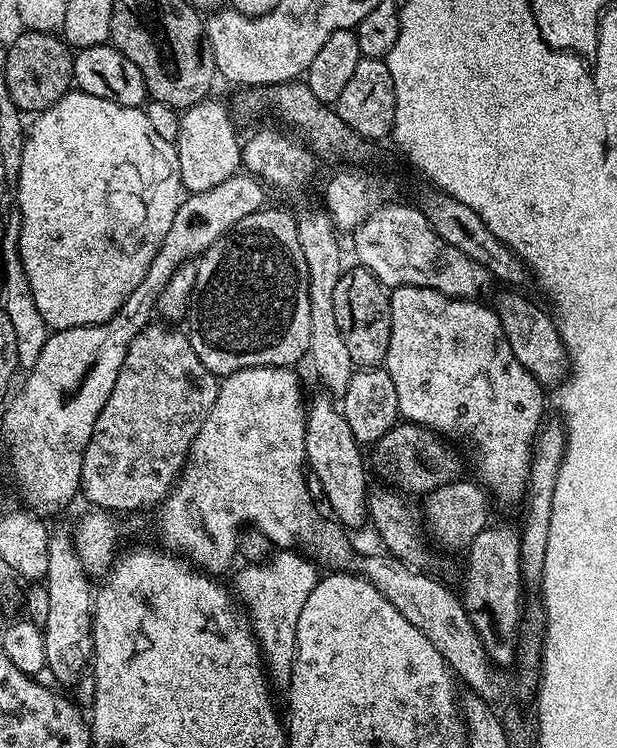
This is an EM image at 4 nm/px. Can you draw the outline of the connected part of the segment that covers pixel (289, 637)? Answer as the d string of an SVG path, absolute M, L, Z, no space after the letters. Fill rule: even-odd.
M280 550L267 562L252 562L249 568L242 569L236 576L235 599L246 613L273 685L287 685L292 678L292 664L296 661L298 614L302 614L302 606L306 606L306 598L310 598L310 590L314 590L316 585L318 571L315 566L307 555L299 551Z

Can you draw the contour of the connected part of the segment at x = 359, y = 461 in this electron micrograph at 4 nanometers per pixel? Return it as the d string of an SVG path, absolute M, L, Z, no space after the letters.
M327 394L311 397L306 408L306 454L308 455L307 467L311 475L322 482L324 491L323 499L332 507L332 512L337 521L345 529L360 528L369 523L368 493L370 483L364 473L366 456L363 456L362 445L351 433L350 426L341 409L334 403L333 397Z

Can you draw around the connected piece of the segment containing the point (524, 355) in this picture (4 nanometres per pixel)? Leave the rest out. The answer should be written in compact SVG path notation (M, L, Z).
M504 290L497 298L496 304L494 303L494 311L500 317L500 325L504 327L514 358L522 362L522 366L536 377L541 386L559 385L562 380L560 367L565 367L566 364L566 353L560 342L560 333L557 332L549 313L544 313L534 301L527 300L524 294L520 290Z

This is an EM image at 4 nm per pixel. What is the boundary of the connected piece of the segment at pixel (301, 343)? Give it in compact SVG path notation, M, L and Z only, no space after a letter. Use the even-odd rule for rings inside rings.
M265 206L259 212L246 214L230 229L226 234L218 238L205 250L204 255L199 257L196 264L196 291L192 293L192 302L186 317L186 335L188 341L194 346L198 358L202 358L202 366L210 370L217 378L223 378L238 370L247 368L285 368L296 366L300 359L309 355L310 346L310 294L308 293L308 263L302 254L302 246L298 242L296 233L295 215L291 216L288 212L279 212L276 208Z

